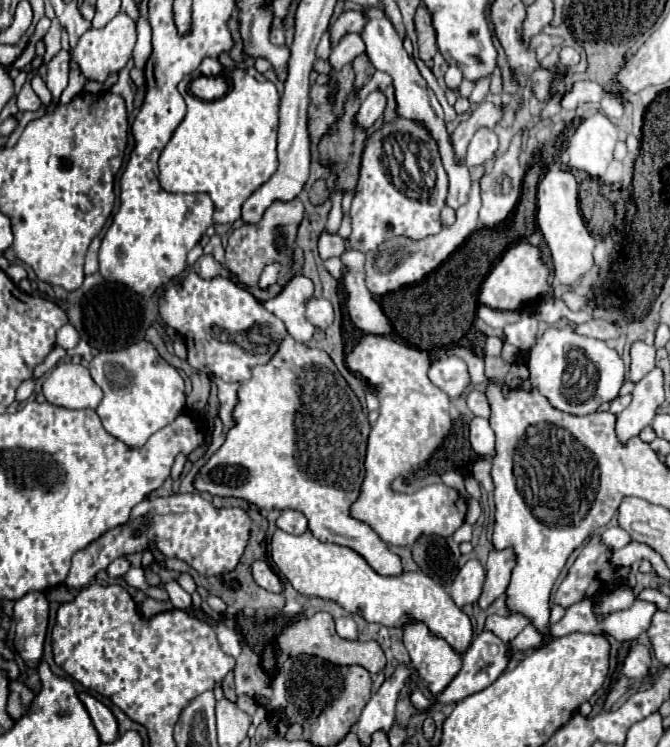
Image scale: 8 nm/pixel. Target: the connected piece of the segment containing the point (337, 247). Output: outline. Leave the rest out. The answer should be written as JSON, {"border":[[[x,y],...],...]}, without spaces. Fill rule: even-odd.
{"border":[[[323,230],[319,236],[319,254],[323,260],[331,256],[343,254],[343,238],[339,234],[331,234],[329,230]]]}

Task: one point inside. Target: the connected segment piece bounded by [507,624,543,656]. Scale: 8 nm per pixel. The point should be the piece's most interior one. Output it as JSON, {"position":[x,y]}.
{"position":[528,638]}

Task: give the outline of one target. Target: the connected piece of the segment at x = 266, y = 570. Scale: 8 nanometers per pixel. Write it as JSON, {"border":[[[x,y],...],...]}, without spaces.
{"border":[[[255,560],[251,564],[251,572],[253,572],[255,582],[261,588],[265,588],[269,592],[281,592],[281,580],[279,580],[279,576],[271,570],[271,566],[265,560]]]}

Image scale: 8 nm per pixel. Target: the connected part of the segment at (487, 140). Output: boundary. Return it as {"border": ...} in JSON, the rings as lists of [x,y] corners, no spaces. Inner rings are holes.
{"border":[[[479,128],[467,148],[465,154],[465,164],[471,166],[479,166],[485,164],[487,160],[491,160],[497,152],[497,134],[489,128]]]}

